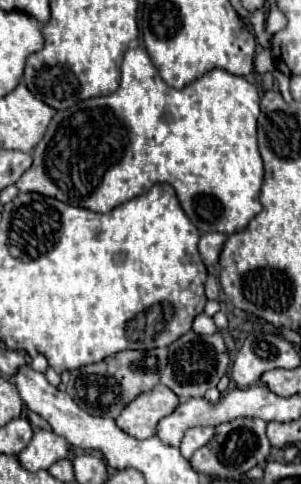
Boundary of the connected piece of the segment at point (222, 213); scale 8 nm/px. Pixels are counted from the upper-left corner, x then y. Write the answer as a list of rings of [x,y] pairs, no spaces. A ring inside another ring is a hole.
[[[134,48],[134,50],[128,50],[124,54],[124,62],[122,62],[122,80],[120,80],[120,86],[116,92],[108,94],[108,96],[98,96],[98,98],[90,98],[90,100],[84,100],[80,104],[76,104],[74,108],[68,108],[68,110],[58,110],[56,116],[52,118],[44,138],[38,142],[38,146],[32,150],[32,156],[34,156],[34,162],[30,166],[30,170],[26,170],[20,180],[16,182],[18,190],[20,192],[38,192],[38,194],[44,194],[44,196],[52,196],[56,200],[62,200],[66,204],[72,204],[72,206],[80,206],[80,208],[88,208],[88,210],[94,210],[94,212],[110,212],[112,208],[116,208],[118,204],[126,202],[126,200],[132,200],[134,196],[140,196],[144,192],[148,192],[154,184],[158,182],[168,182],[174,186],[176,194],[178,194],[178,200],[180,200],[180,206],[184,208],[186,216],[194,222],[194,226],[200,230],[200,232],[224,232],[224,234],[232,234],[236,230],[242,230],[246,228],[246,224],[262,210],[260,202],[258,202],[258,194],[260,194],[260,186],[262,186],[262,180],[264,180],[264,166],[262,166],[262,158],[260,158],[260,152],[258,152],[258,144],[256,144],[256,118],[260,114],[260,96],[258,96],[258,88],[248,82],[244,76],[236,76],[236,74],[230,74],[222,68],[214,68],[210,72],[206,72],[202,78],[194,80],[192,84],[184,86],[182,90],[176,90],[172,86],[168,86],[158,70],[154,68],[148,52],[144,48]]]

